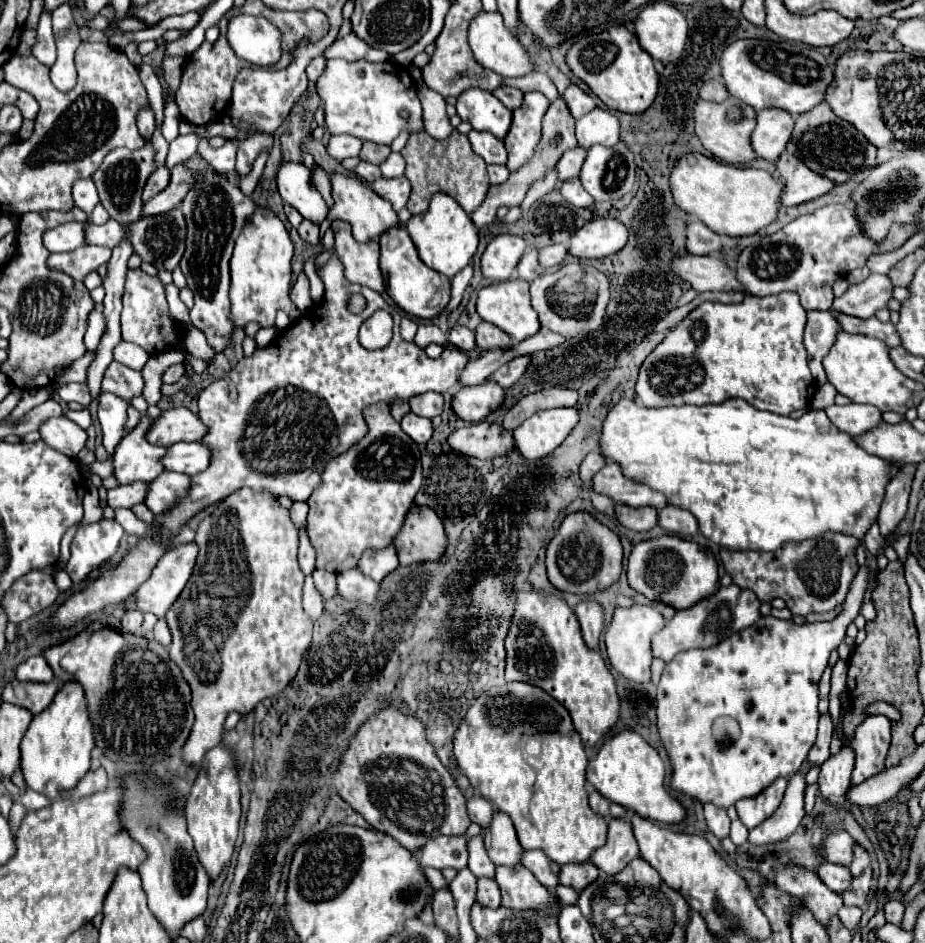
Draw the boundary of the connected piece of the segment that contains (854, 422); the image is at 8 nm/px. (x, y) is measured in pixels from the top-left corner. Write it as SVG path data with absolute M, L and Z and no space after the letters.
M834 404L826 408L826 414L838 430L848 432L850 436L858 436L882 422L878 408L862 406L862 404L848 404L848 406Z

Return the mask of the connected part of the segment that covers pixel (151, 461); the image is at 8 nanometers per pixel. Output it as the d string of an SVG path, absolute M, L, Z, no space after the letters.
M142 416L142 424L138 424L134 432L126 434L110 456L114 466L114 478L118 480L118 484L152 482L164 472L162 464L158 464L158 456L162 456L162 452L166 450L152 446L146 440L148 426L150 420Z

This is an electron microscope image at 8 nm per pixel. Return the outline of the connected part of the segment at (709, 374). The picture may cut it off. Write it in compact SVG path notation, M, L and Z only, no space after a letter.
M794 292L778 296L756 298L748 294L740 304L702 302L678 326L674 326L664 340L646 356L640 366L636 394L648 408L682 406L682 404L720 404L728 398L742 398L758 410L772 414L790 414L808 406L816 392L814 378L806 364L806 350L802 344L802 328L806 326L806 310L800 306Z

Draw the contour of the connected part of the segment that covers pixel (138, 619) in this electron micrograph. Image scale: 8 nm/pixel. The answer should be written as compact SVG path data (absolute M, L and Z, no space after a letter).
M126 610L126 614L122 616L120 622L122 622L122 630L124 630L124 632L134 634L134 632L138 632L140 626L142 626L142 612L138 612L138 610Z

